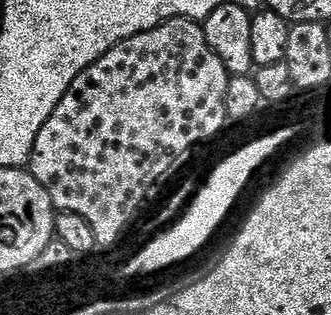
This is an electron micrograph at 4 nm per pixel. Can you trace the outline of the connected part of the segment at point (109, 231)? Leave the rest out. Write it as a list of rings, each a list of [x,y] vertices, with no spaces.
[[[179,18],[157,24],[152,30],[141,32],[132,38],[120,41],[116,46],[112,46],[112,50],[108,50],[99,60],[92,62],[92,66],[88,66],[75,78],[72,86],[68,86],[64,98],[60,98],[56,110],[52,110],[48,122],[44,122],[44,126],[40,126],[40,130],[36,134],[36,142],[32,146],[28,170],[34,175],[36,182],[40,182],[40,186],[44,186],[44,190],[48,190],[48,198],[52,198],[54,207],[58,212],[80,214],[80,218],[86,219],[88,226],[92,226],[92,231],[98,233],[101,241],[112,241],[118,235],[118,230],[124,224],[124,220],[128,218],[130,210],[138,202],[144,186],[150,184],[158,174],[162,174],[170,166],[170,162],[190,142],[194,142],[198,138],[204,138],[207,142],[213,141],[213,136],[225,124],[228,124],[226,95],[231,79],[230,71],[226,69],[224,62],[220,62],[220,58],[216,58],[212,46],[208,46],[206,29],[199,21]]]

